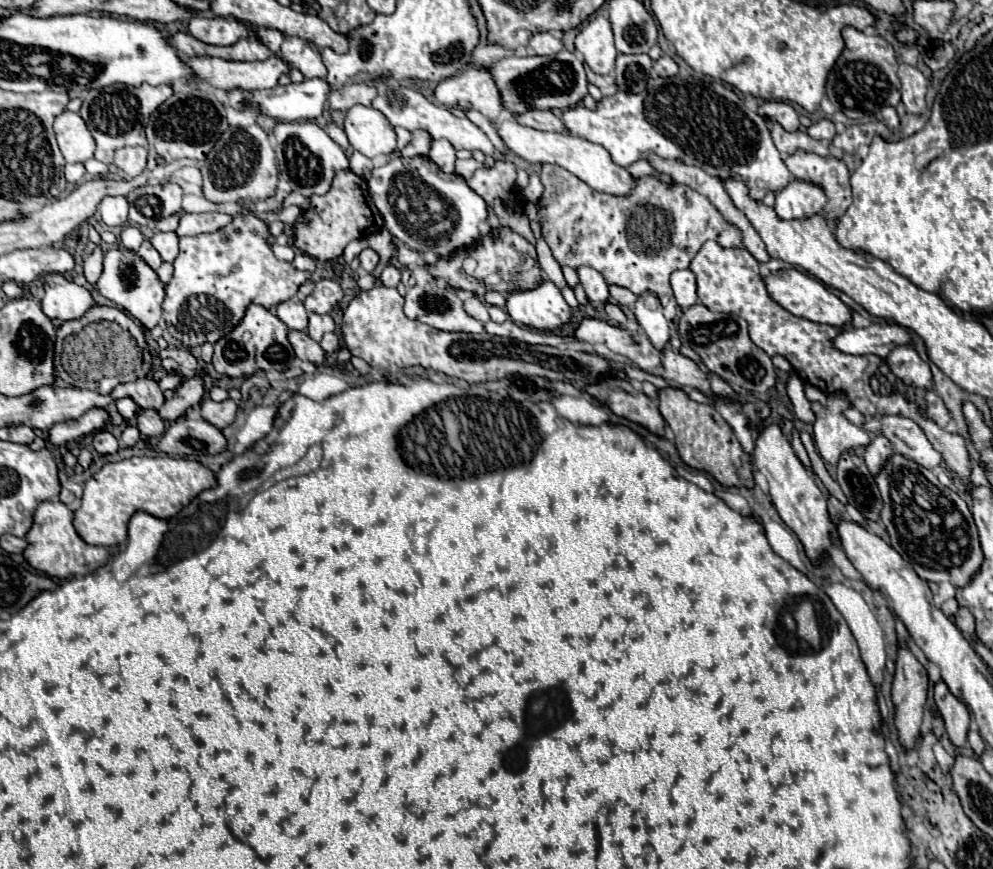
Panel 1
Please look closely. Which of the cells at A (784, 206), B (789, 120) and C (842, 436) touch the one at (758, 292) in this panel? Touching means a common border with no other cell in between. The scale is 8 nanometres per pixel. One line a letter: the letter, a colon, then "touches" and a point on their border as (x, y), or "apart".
A: apart
B: apart
C: touches (843, 394)

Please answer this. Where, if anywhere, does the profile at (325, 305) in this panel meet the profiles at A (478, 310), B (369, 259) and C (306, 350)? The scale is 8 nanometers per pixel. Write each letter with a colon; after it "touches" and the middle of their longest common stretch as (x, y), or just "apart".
A: apart
B: apart
C: apart

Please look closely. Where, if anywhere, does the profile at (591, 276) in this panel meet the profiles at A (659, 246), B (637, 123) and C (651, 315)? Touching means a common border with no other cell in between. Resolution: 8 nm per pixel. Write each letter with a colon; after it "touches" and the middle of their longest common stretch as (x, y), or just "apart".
A: touches (595, 270)
B: apart
C: apart

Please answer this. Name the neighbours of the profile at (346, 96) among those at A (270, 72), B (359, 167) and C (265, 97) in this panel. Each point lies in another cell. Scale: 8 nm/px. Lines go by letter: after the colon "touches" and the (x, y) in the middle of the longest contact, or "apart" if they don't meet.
A: apart
B: apart
C: touches (326, 99)

